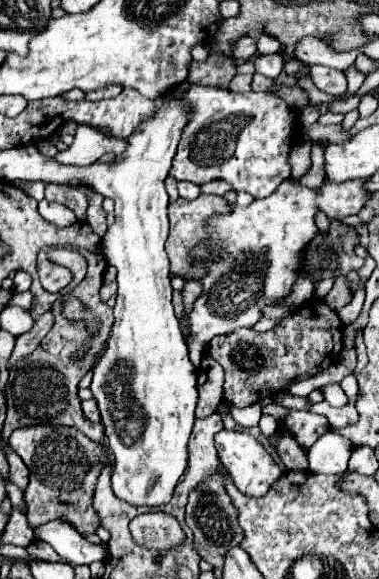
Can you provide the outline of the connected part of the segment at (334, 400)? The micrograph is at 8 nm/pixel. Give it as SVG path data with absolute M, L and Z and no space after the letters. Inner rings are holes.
M340 383L326 385L326 387L322 387L322 391L324 391L324 397L326 397L326 401L328 401L330 407L344 407L344 405L348 403L348 397L346 397L346 393L342 391Z

